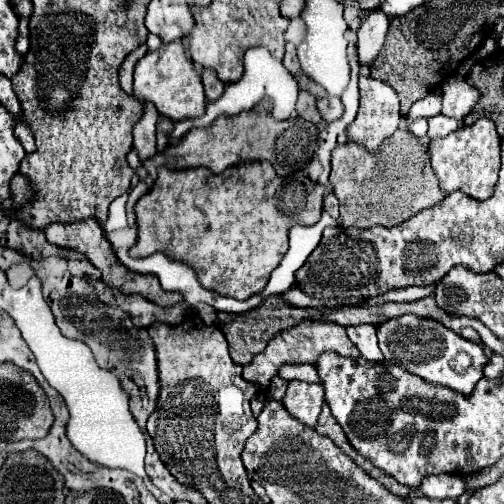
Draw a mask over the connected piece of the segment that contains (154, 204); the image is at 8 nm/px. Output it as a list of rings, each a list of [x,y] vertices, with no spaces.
[[[242,162],[220,174],[212,174],[208,168],[160,168],[152,190],[144,194],[134,208],[138,222],[138,242],[130,248],[130,256],[144,258],[158,250],[168,252],[172,258],[192,266],[204,288],[228,298],[246,300],[266,288],[272,270],[280,264],[288,250],[288,230],[294,224],[310,226],[320,220],[322,198],[322,184],[312,182],[306,174],[282,178],[276,174],[270,162]]]

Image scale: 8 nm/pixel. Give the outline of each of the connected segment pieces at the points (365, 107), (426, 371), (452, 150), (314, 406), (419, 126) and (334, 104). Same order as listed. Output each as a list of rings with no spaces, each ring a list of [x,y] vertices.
[[[359,75],[358,86],[360,91],[358,116],[348,126],[348,140],[362,144],[368,152],[376,152],[378,146],[374,146],[374,142],[382,142],[389,138],[400,126],[402,121],[400,101],[388,84],[376,82],[376,79],[371,77]]]
[[[412,314],[386,320],[378,326],[378,342],[384,358],[388,362],[398,364],[400,368],[428,380],[434,384],[442,384],[448,388],[454,388],[462,394],[470,394],[474,390],[474,384],[484,376],[484,364],[488,362],[484,350],[480,344],[468,342],[456,332],[448,330],[436,320],[430,318],[418,318]]]
[[[480,118],[472,126],[462,126],[456,132],[436,138],[430,142],[430,158],[434,174],[440,178],[440,186],[444,192],[460,190],[470,198],[486,200],[492,196],[498,170],[500,170],[500,136],[490,118]]]
[[[291,381],[282,398],[284,408],[302,424],[316,426],[320,408],[324,404],[322,385],[303,381]]]
[[[420,118],[420,120],[412,122],[412,124],[408,124],[408,128],[410,128],[410,132],[414,136],[418,136],[420,140],[426,140],[426,132],[428,132],[428,120],[426,118]]]
[[[322,98],[322,100],[318,100],[318,110],[326,122],[334,122],[342,116],[344,106],[342,106],[340,98]]]

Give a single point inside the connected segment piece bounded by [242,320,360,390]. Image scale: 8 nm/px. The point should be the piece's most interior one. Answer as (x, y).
(302, 345)

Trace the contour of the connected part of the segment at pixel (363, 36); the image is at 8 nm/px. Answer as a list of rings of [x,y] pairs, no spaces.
[[[374,10],[362,20],[362,26],[358,30],[358,58],[364,70],[378,56],[386,32],[388,32],[388,18],[382,10]]]

